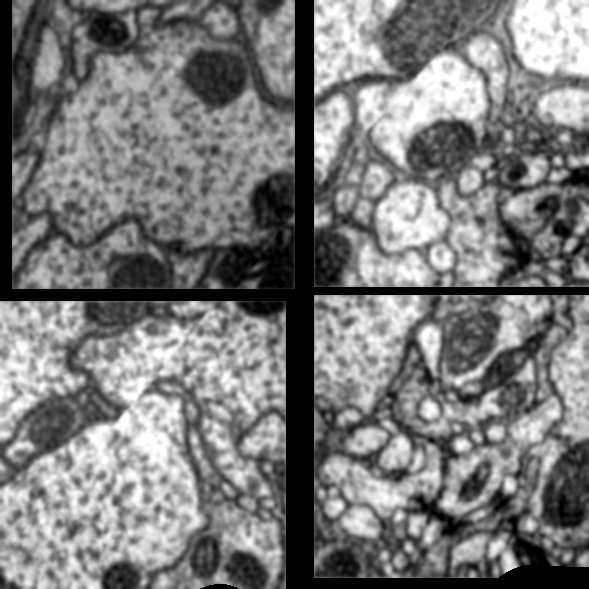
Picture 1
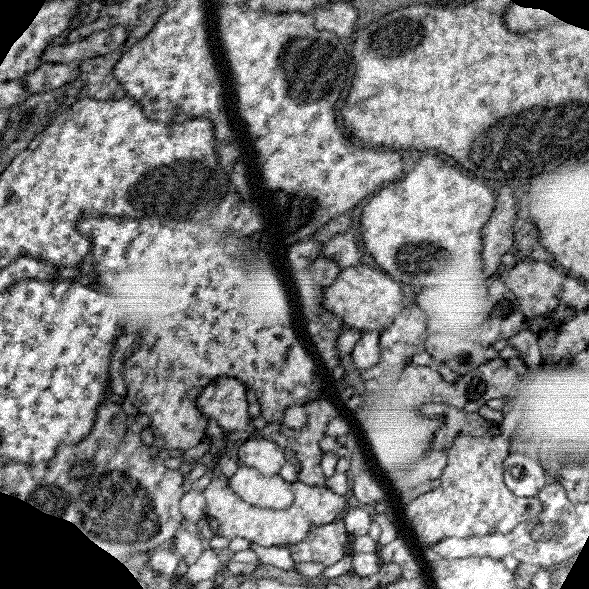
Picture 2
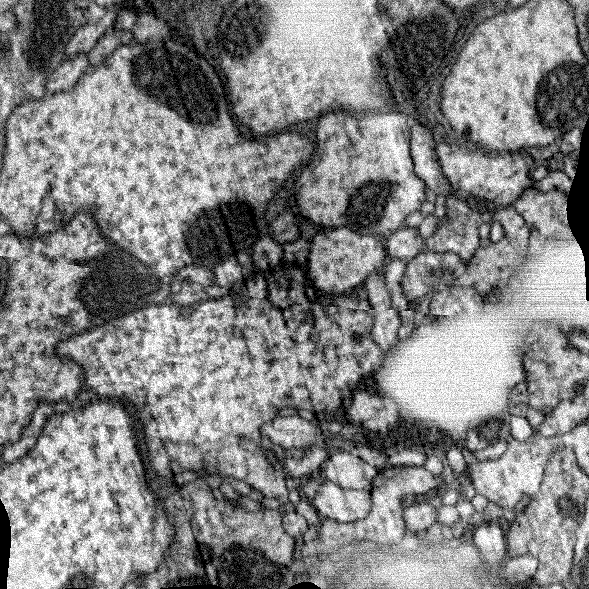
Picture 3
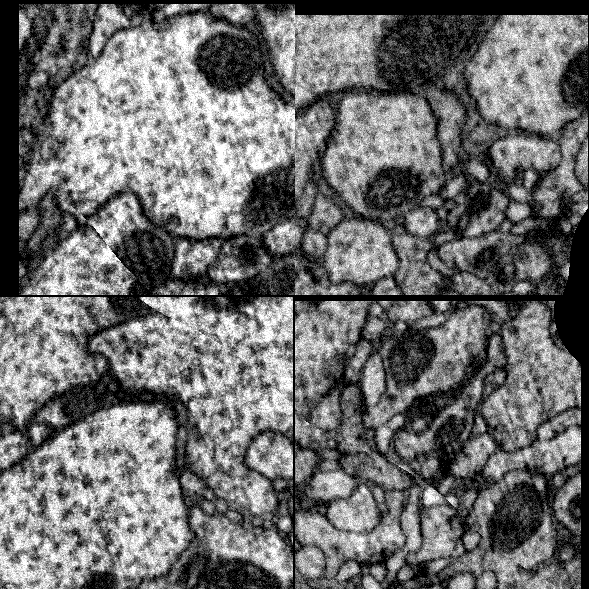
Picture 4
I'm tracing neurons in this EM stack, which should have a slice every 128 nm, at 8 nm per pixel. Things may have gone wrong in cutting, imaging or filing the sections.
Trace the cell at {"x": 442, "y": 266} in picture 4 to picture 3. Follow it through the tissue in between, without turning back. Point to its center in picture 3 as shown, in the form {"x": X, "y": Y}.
{"x": 405, "y": 244}

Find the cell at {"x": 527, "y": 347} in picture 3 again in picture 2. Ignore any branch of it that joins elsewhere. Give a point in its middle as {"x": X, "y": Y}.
{"x": 473, "y": 500}

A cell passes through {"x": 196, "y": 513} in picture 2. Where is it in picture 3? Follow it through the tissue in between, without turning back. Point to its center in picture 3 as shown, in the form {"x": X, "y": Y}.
{"x": 295, "y": 526}

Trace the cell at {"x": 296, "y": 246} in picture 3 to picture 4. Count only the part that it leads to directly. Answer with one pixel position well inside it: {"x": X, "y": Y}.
{"x": 315, "y": 244}

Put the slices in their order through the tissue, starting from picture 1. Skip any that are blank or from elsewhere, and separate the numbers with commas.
1, 4, 2, 3

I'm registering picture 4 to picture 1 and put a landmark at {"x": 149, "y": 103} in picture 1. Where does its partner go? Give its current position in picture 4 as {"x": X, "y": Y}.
{"x": 168, "y": 77}

